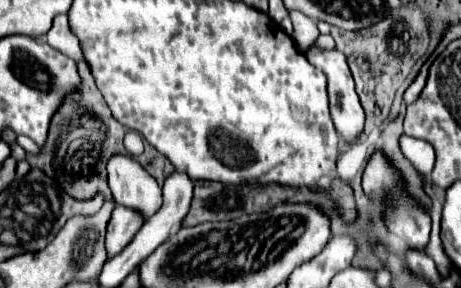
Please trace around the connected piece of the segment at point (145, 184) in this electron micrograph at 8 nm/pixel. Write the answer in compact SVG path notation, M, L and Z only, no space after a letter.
M112 156L106 170L110 190L118 206L136 210L144 220L158 210L162 204L162 190L132 156Z

